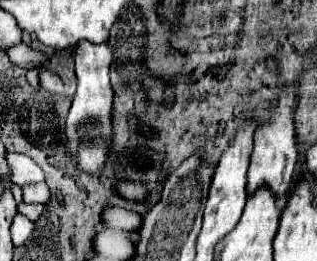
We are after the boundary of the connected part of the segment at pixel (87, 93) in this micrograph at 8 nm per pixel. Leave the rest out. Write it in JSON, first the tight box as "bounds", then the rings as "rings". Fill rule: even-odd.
{"bounds":[66,41,112,173],"rings":[[[80,41],[74,49],[74,61],[76,61],[76,77],[78,77],[78,89],[72,101],[72,109],[66,119],[66,147],[78,157],[80,171],[86,173],[100,173],[106,153],[112,143],[112,87],[108,79],[110,63],[112,63],[112,49],[108,43],[88,43]]]}

